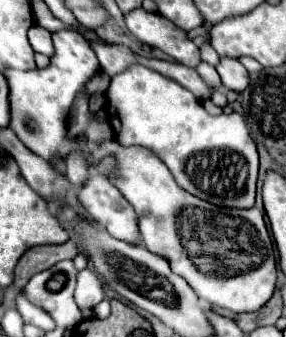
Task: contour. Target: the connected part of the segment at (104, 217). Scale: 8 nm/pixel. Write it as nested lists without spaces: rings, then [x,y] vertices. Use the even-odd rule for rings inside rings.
[[[91,175],[87,183],[77,191],[77,197],[87,213],[101,227],[105,227],[111,237],[127,243],[141,243],[137,215],[109,179],[103,175]]]

